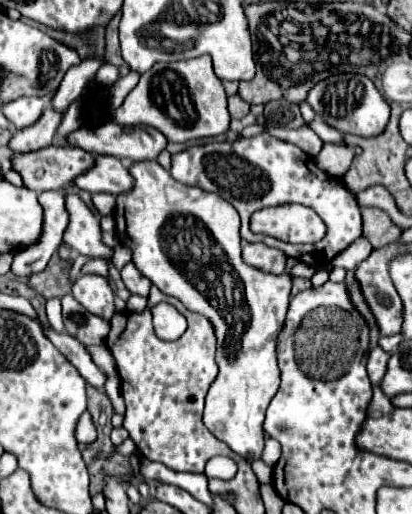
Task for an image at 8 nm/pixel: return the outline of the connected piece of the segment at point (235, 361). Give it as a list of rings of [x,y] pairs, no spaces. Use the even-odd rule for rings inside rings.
[[[158,161],[132,163],[130,173],[134,177],[132,193],[122,193],[116,197],[114,219],[118,237],[132,249],[132,261],[144,277],[148,277],[160,291],[180,299],[190,311],[204,313],[212,321],[218,337],[216,361],[220,373],[206,395],[204,425],[234,453],[252,463],[254,459],[262,457],[264,411],[280,385],[276,337],[286,319],[292,275],[274,275],[244,263],[240,249],[240,217],[236,209],[220,195],[178,183]]]

